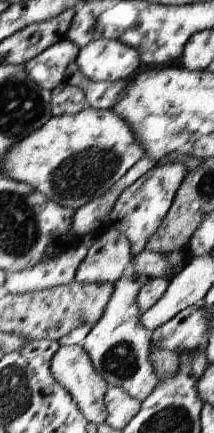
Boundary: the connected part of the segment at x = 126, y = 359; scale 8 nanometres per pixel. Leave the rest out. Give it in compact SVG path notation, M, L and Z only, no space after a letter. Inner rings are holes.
M126 274L114 283L114 289L102 317L83 339L82 345L90 356L94 369L107 381L109 386L123 387L130 397L142 403L159 384L150 359L151 331L142 325L143 312L137 304L137 295L146 282L156 276Z

